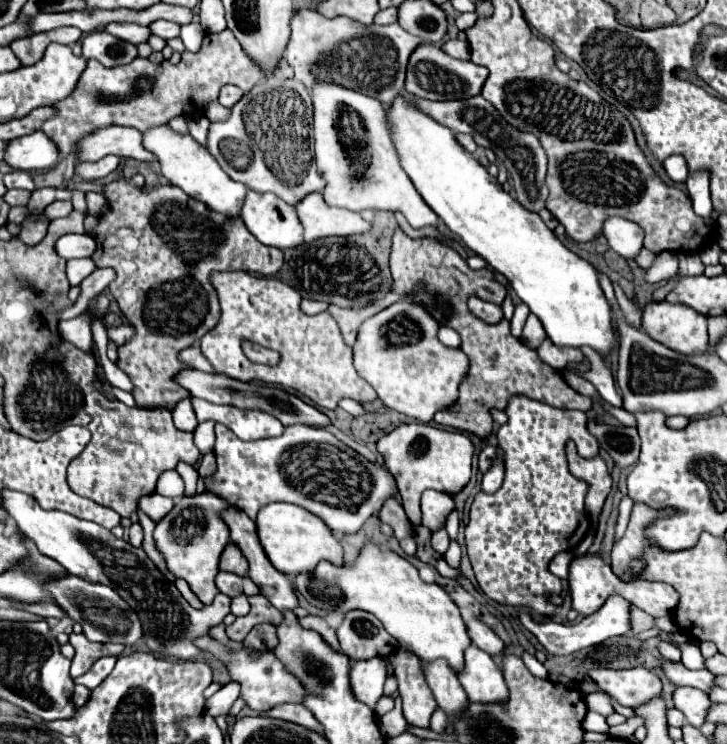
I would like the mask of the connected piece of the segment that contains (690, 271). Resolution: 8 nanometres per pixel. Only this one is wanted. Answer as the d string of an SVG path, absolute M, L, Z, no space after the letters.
M687 253L679 257L679 273L677 277L691 277L691 275L703 275L703 261L699 259L699 253Z

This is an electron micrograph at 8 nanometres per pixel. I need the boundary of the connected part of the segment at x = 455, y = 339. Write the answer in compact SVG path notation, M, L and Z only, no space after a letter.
M441 327L439 329L439 339L443 345L447 347L459 347L461 345L461 337L455 329L449 329L449 327Z

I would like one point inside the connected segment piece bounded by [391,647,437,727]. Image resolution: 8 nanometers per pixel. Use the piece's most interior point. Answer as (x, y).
(418, 702)

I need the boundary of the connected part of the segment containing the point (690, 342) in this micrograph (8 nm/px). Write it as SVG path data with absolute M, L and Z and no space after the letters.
M649 301L643 309L643 319L641 319L643 331L649 333L655 341L661 341L663 345L669 345L669 349L675 349L683 355L693 355L693 353L707 353L707 317L697 313L695 309L689 309L687 305L677 305L669 301Z

